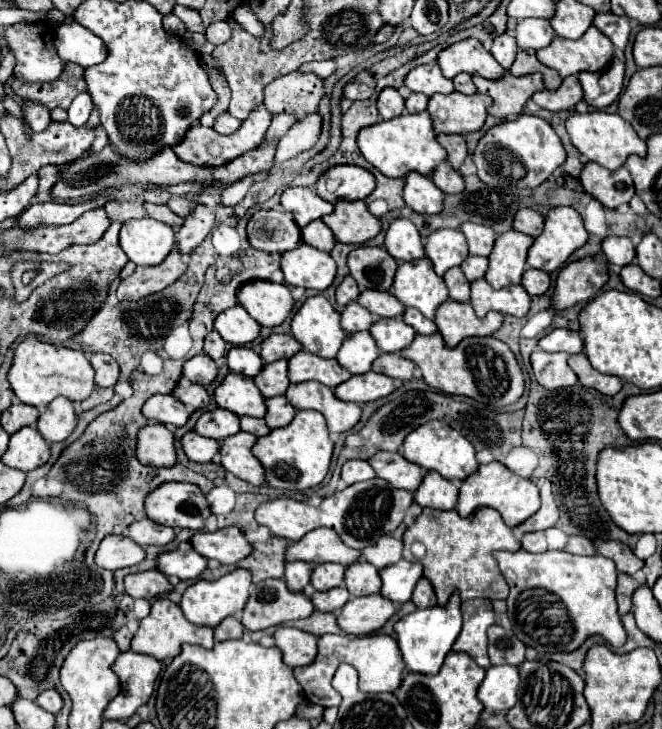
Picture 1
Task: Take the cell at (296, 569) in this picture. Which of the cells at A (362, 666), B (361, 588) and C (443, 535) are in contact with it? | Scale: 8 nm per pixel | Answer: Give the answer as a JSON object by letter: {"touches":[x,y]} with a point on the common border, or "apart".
{"A":"apart","B":"apart","C":"apart"}

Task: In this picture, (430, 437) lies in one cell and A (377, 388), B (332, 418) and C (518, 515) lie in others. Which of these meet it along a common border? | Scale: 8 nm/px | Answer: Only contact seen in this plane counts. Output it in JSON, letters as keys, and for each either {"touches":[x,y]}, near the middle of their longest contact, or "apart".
{"A":"apart","B":"apart","C":{"touches":[470,474]}}

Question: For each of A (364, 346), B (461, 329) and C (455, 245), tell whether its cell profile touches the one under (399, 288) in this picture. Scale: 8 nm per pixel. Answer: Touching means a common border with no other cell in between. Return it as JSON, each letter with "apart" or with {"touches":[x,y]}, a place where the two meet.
{"A":"apart","B":{"touches":[438,306]},"C":{"touches":[433,266]}}

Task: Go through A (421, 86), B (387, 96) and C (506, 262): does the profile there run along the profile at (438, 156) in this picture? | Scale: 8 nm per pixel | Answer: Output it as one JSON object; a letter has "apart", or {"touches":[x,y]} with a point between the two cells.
{"A":"apart","B":{"touches":[394,116]},"C":"apart"}

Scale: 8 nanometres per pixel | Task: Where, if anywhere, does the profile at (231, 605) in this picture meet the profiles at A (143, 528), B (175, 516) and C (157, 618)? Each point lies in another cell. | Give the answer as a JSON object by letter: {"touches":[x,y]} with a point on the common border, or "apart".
{"A":"apart","B":"apart","C":{"touches":[192,621]}}

